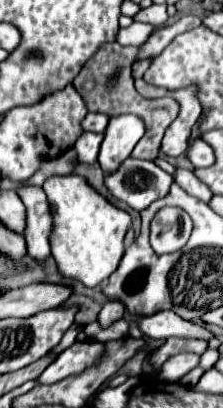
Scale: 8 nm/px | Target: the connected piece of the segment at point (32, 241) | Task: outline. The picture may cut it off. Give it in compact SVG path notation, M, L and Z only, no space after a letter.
M20 186L16 190L22 204L26 206L26 228L24 228L24 240L26 250L32 258L44 260L50 256L50 230L52 230L52 216L48 210L46 194L40 186Z

